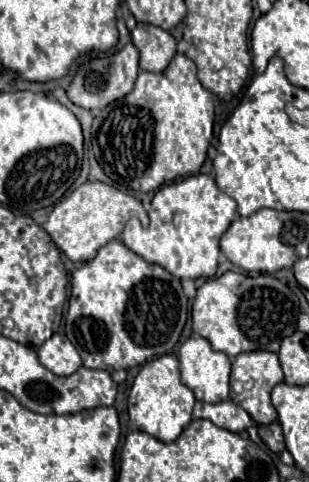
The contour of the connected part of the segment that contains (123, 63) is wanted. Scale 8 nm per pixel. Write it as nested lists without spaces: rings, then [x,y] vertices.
[[[126,44],[122,50],[110,56],[88,58],[86,62],[82,62],[66,92],[68,92],[68,98],[80,108],[86,108],[86,110],[104,108],[112,104],[112,100],[126,96],[134,88],[136,76],[138,76],[138,50],[134,44]]]

